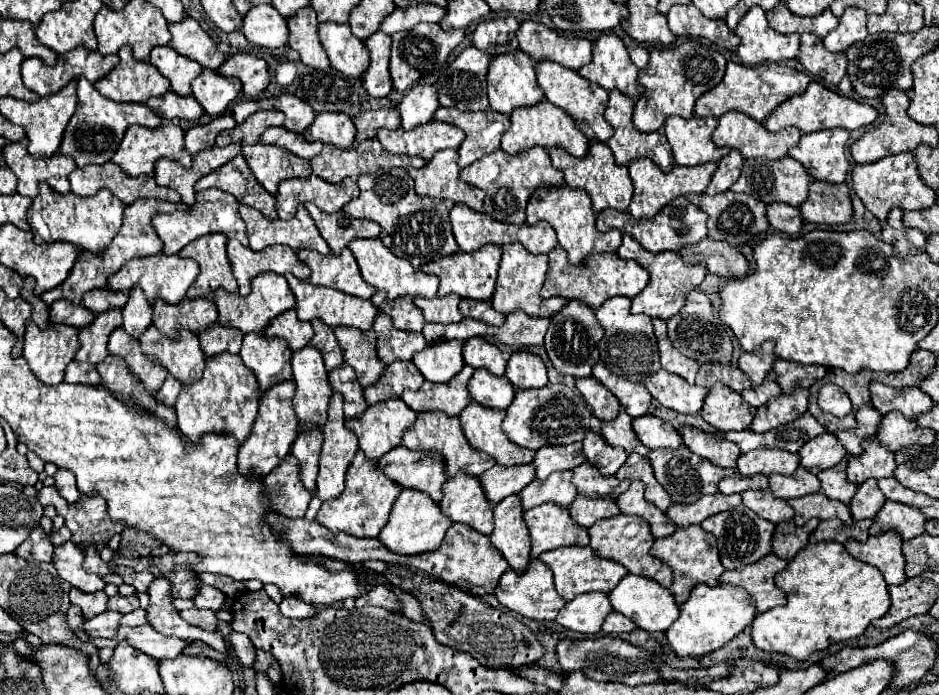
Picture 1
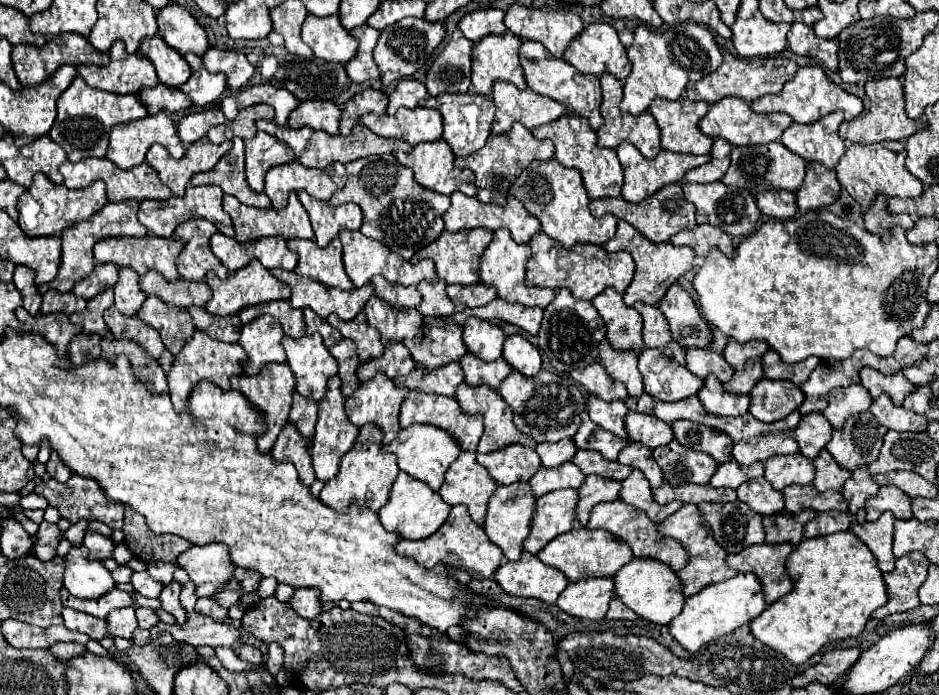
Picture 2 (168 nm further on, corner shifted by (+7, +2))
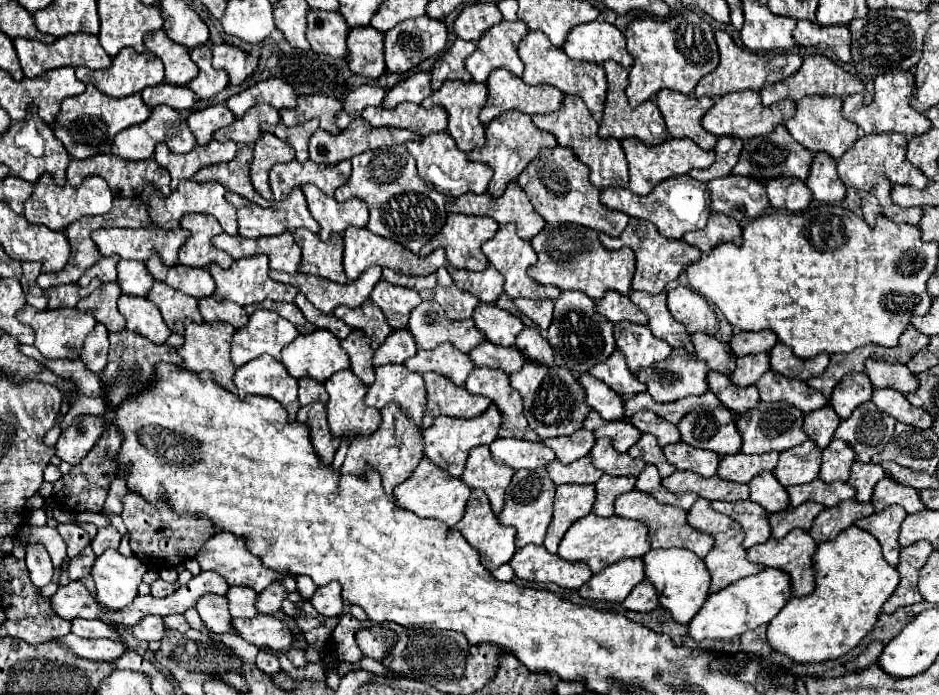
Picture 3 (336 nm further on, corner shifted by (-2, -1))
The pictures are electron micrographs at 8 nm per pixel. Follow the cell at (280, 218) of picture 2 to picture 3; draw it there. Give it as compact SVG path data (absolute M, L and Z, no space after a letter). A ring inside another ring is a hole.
M296 188L286 200L278 202L278 204L272 204L270 208L262 208L238 194L232 194L232 192L226 192L226 200L230 204L234 204L234 208L238 210L238 234L242 238L260 238L260 236L274 236L274 234L282 234L282 232L294 232L298 228L308 228L310 232L318 234L320 232L320 226L318 222L310 216L308 208L306 208L306 198L304 198L304 192L300 188Z

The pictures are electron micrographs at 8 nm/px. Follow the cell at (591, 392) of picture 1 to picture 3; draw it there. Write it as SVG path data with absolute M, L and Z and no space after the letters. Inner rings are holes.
M612 352L612 356L600 364L596 364L590 374L598 380L602 380L604 384L608 384L616 394L620 396L636 396L640 392L646 392L646 384L642 384L628 368L626 358L622 356L622 352Z

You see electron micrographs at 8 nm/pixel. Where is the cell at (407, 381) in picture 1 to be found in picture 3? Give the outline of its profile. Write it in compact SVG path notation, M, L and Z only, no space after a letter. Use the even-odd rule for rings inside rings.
M408 330L392 332L374 352L374 366L378 368L382 364L404 364L408 358L414 356L414 352L418 352L416 342Z

